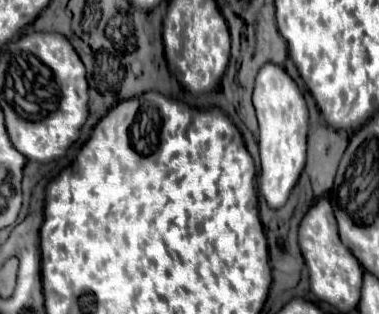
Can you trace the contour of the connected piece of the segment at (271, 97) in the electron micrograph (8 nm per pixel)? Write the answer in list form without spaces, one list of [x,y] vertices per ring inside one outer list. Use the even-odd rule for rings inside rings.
[[[263,64],[255,76],[253,106],[257,110],[257,122],[259,122],[259,158],[261,158],[259,190],[271,208],[281,208],[287,202],[287,196],[305,166],[307,130],[309,130],[305,98],[295,80],[281,66]]]

